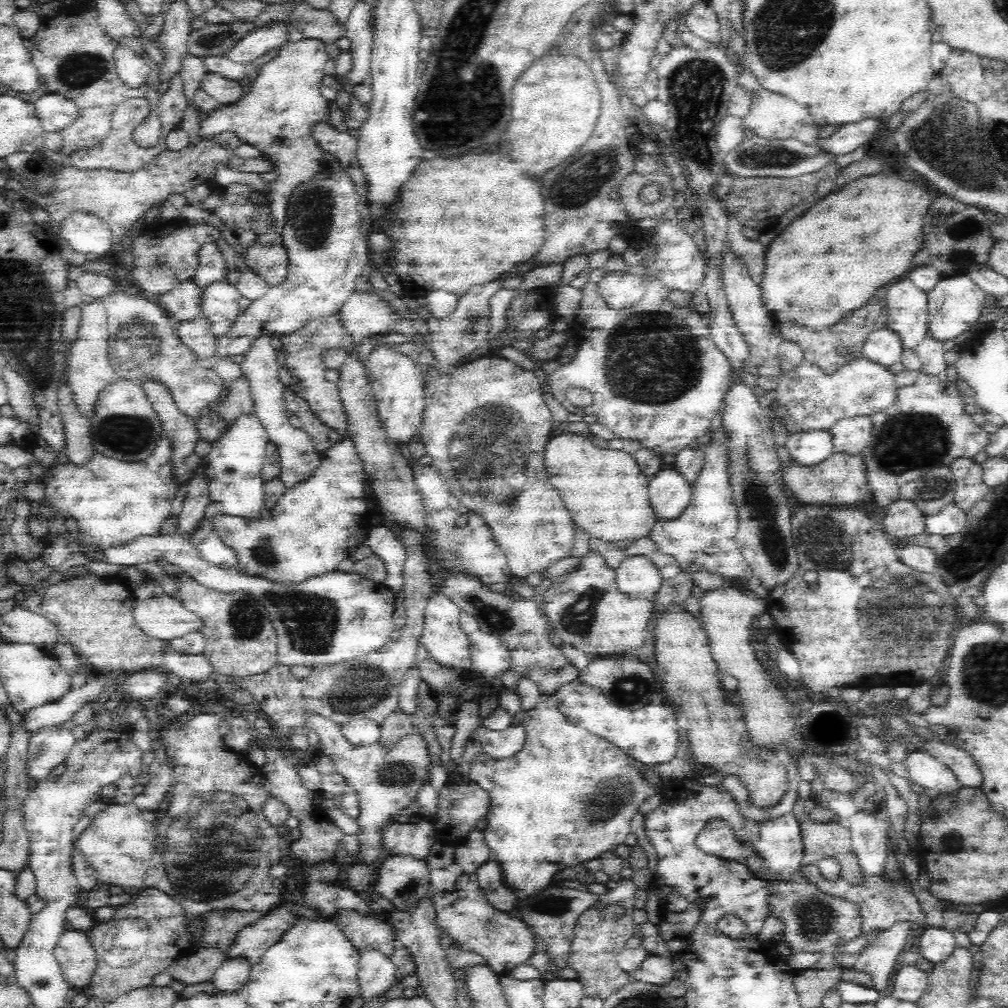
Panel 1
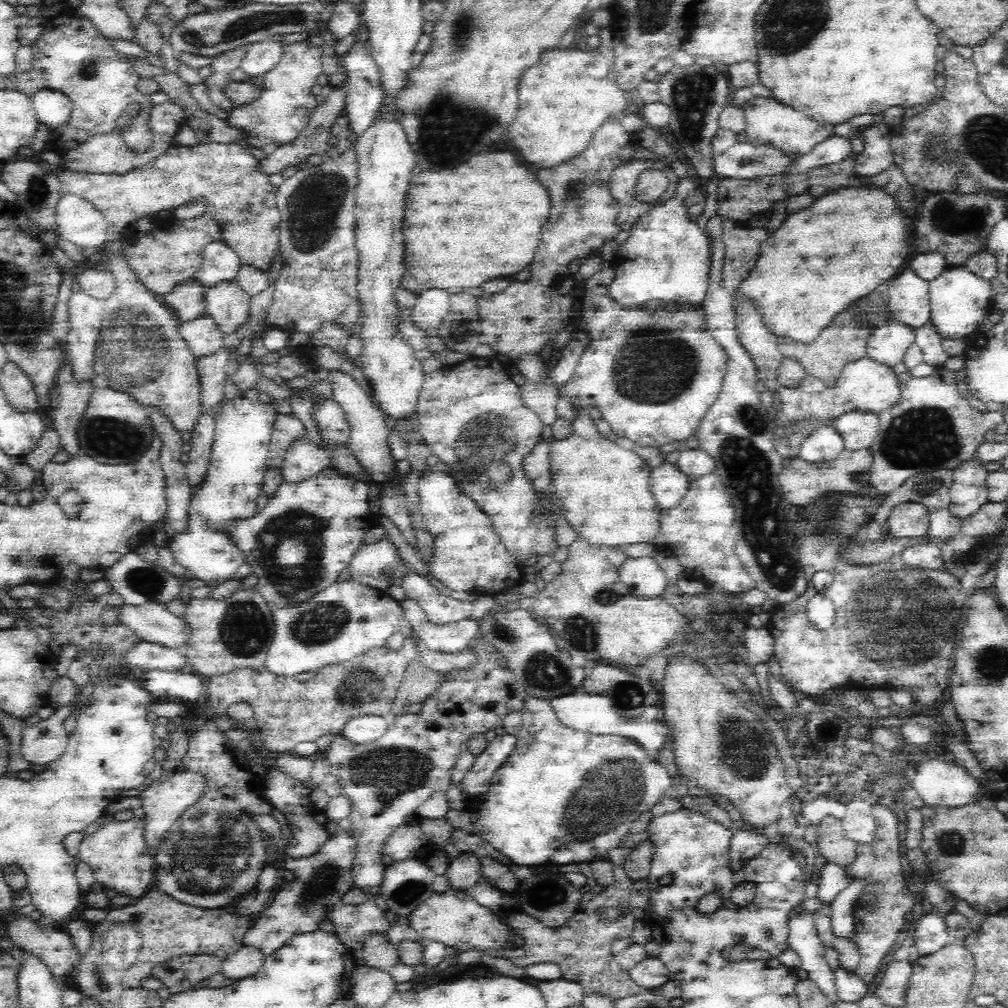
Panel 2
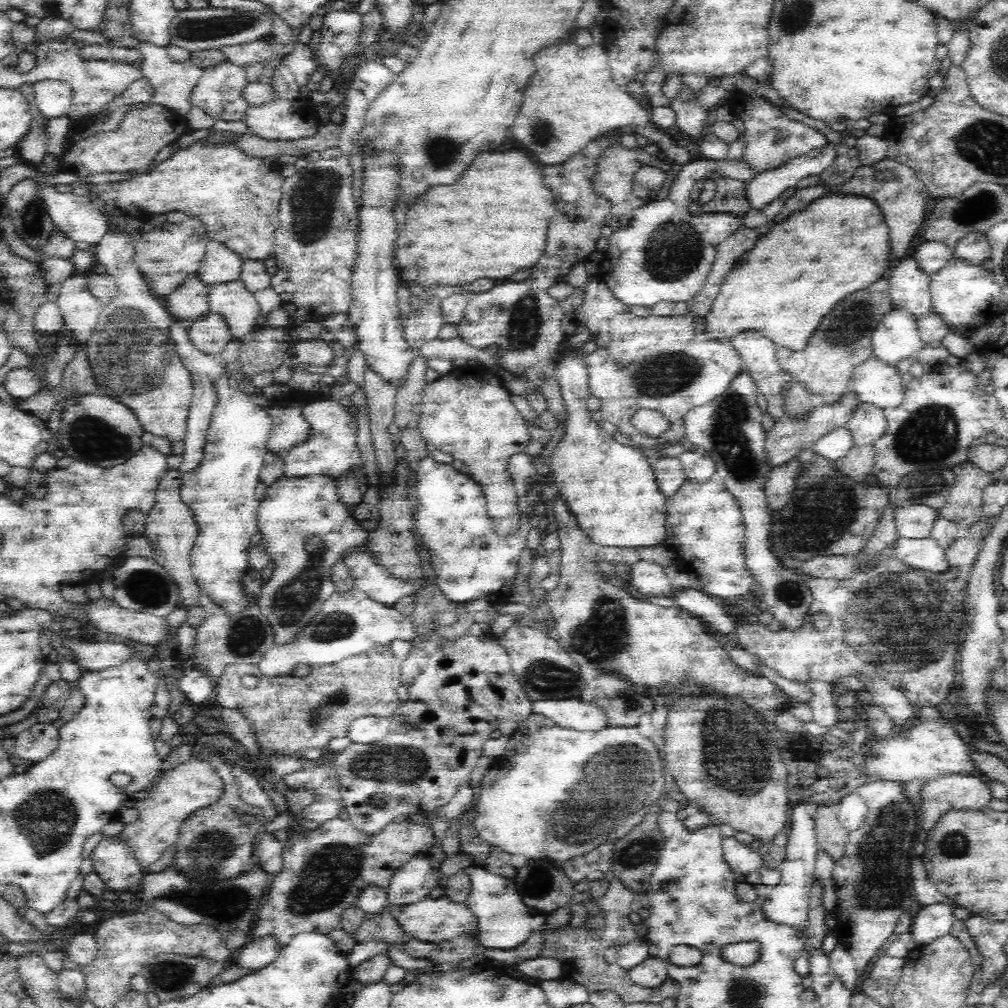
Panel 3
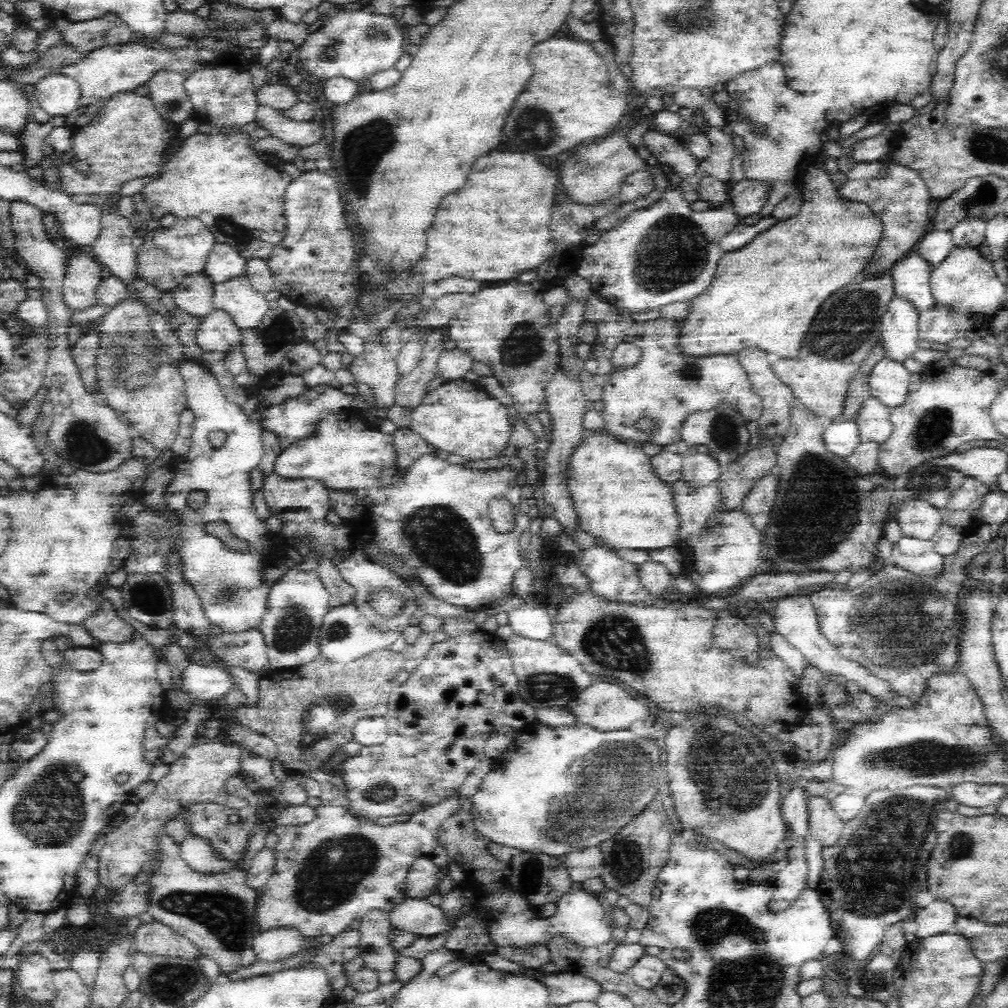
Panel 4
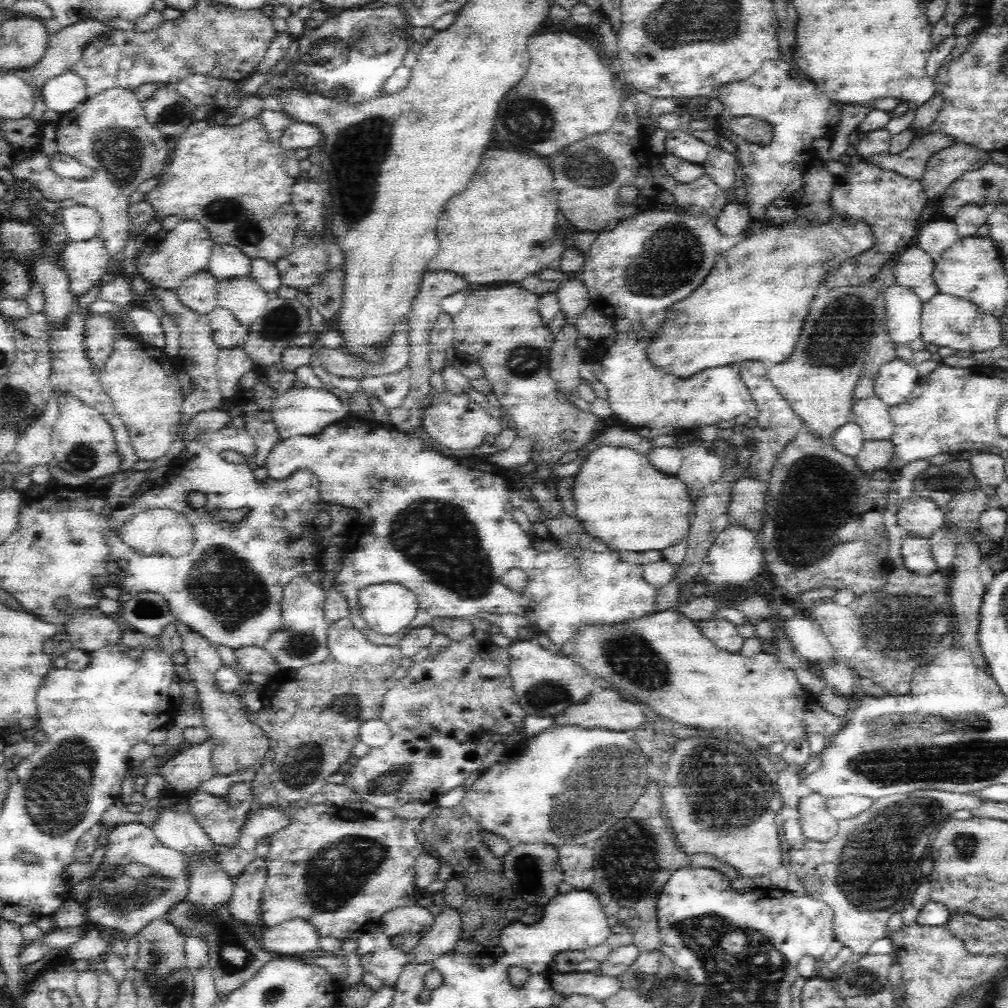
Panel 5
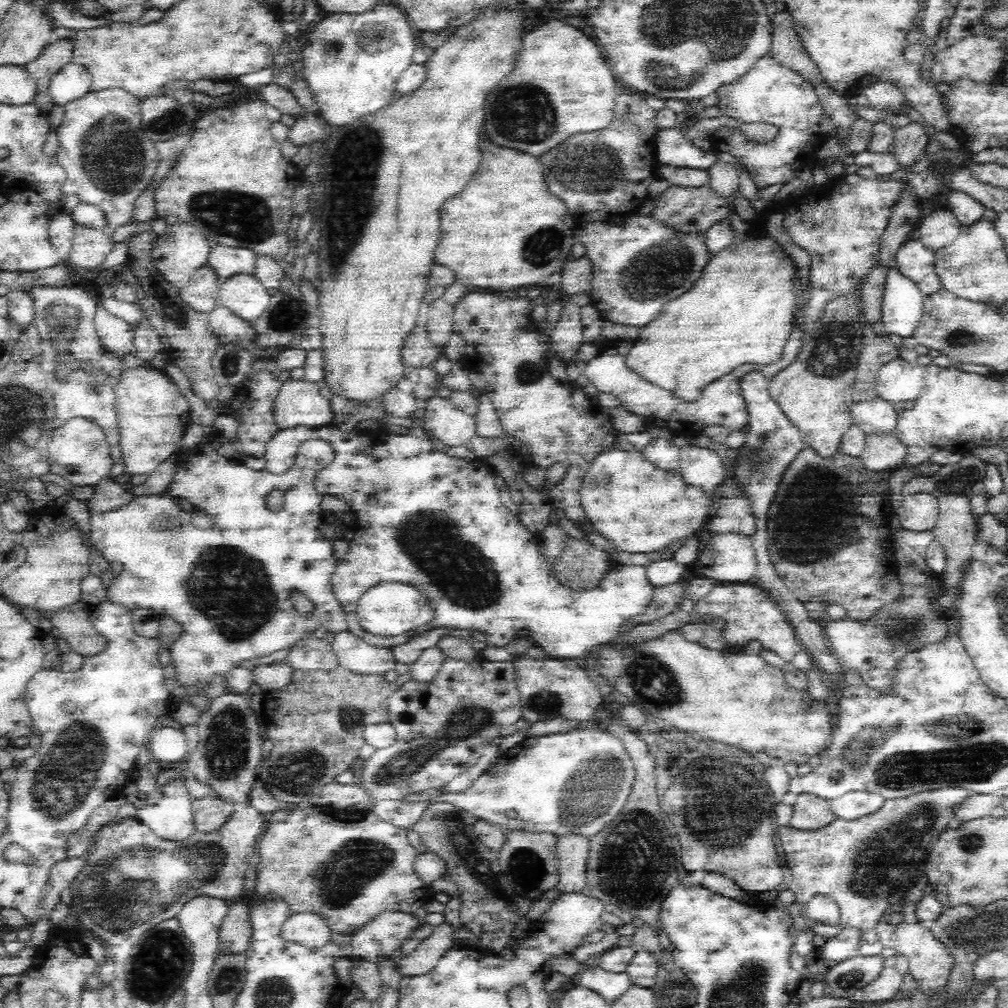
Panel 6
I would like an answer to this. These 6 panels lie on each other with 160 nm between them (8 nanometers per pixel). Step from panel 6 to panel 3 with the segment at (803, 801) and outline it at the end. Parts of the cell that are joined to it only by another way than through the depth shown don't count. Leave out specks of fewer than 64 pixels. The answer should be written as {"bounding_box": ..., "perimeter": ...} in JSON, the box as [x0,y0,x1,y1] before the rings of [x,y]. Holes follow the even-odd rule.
{"bounding_box":[814,804,850,863],"perimeter":[[[819,804],[819,810],[814,816],[818,849],[824,851],[834,863],[844,856],[850,834],[840,823],[836,809],[836,806],[826,807]]]}

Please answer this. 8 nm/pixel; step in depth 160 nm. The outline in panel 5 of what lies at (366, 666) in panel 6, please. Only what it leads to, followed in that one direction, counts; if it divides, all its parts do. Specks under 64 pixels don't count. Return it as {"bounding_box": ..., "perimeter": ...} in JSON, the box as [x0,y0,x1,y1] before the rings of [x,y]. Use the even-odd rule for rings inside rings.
{"bounding_box":[327,616,402,667],"perimeter":[[[348,616],[331,622],[327,628],[327,647],[335,664],[357,667],[382,663],[399,663],[402,660],[399,645],[374,644],[354,626]]]}

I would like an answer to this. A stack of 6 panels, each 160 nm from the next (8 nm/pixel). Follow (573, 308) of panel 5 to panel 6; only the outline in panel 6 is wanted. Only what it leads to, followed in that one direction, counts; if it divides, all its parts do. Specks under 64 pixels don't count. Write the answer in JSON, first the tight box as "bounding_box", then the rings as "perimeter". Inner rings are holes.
{"bounding_box":[560,257,593,300],"perimeter":[[[588,257],[574,258],[560,271],[562,294],[568,300],[571,296],[589,292],[592,275],[593,264],[588,260]]]}

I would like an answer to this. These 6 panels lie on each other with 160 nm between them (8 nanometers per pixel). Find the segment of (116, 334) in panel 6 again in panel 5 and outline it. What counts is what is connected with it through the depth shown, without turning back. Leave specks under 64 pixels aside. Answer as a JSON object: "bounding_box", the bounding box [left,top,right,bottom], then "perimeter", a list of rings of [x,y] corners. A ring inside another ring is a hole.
{"bounding_box":[84,314,114,371],"perimeter":[[[90,314],[84,328],[87,362],[94,371],[102,371],[114,350],[114,324],[111,314]]]}

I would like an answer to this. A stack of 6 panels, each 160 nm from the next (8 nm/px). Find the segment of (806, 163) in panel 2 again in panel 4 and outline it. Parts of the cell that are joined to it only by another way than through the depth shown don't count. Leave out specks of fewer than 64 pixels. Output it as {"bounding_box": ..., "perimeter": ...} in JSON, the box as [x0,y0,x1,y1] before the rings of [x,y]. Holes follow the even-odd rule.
{"bounding_box":[731,177,772,220],"perimeter":[[[746,177],[731,185],[731,208],[736,211],[740,220],[745,216],[758,214],[772,190],[770,181],[752,180]]]}

